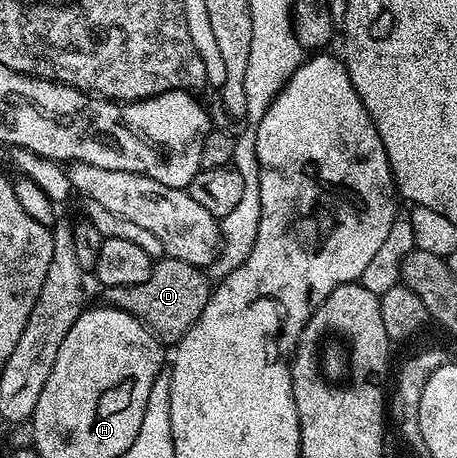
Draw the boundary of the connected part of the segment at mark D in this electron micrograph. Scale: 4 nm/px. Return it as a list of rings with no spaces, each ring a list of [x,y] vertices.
[[[165,256],[153,265],[151,276],[142,280],[142,284],[109,286],[103,291],[103,301],[137,318],[161,343],[175,344],[182,340],[182,336],[186,336],[198,316],[202,316],[202,308],[206,308],[213,289],[209,275],[201,267]]]

